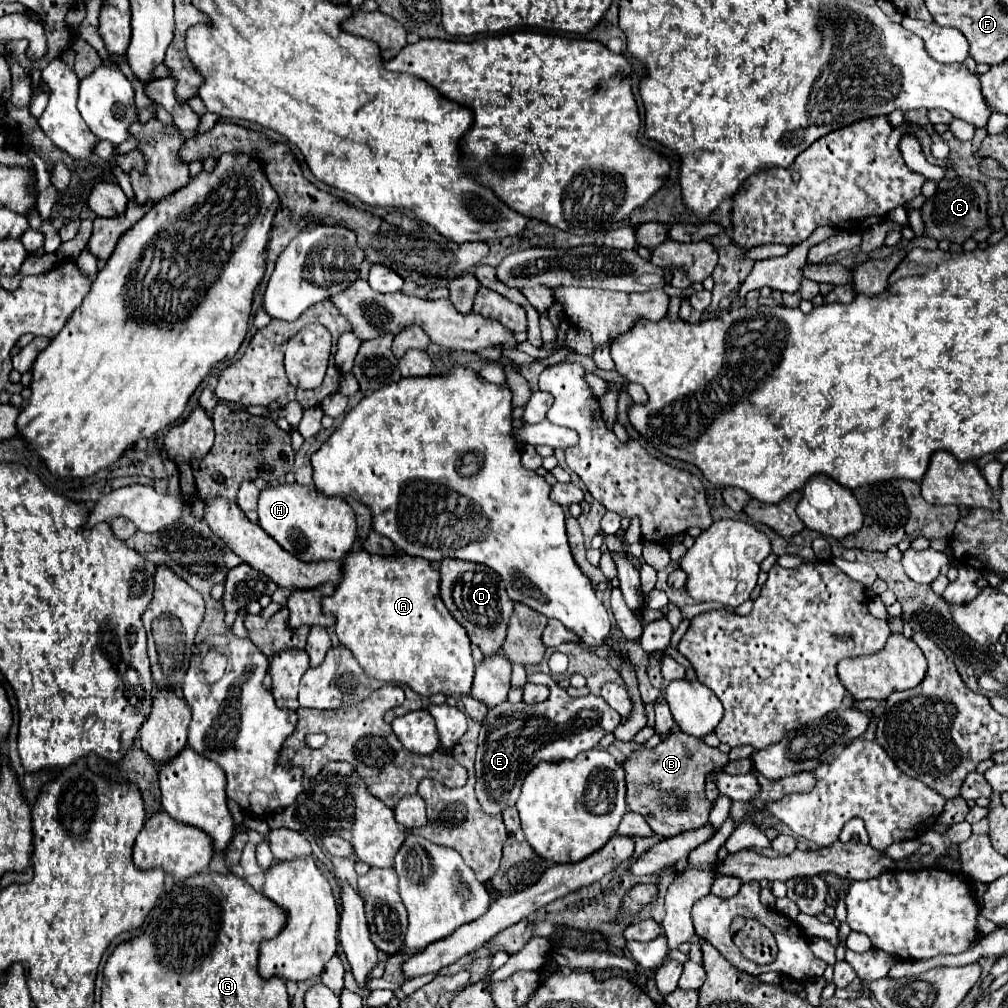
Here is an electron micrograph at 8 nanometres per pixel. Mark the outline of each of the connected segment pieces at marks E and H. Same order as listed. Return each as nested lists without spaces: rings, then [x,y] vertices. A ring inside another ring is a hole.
[[[551,689],[549,699],[541,703],[511,703],[503,701],[489,709],[479,731],[477,749],[477,797],[485,813],[501,813],[507,805],[515,805],[523,777],[539,761],[573,759],[583,751],[593,749],[601,737],[613,733],[621,715],[615,713],[601,697],[585,695],[571,697],[567,691]]]
[[[267,485],[259,495],[259,525],[301,561],[341,561],[357,539],[353,509],[341,497],[325,497],[313,485]]]

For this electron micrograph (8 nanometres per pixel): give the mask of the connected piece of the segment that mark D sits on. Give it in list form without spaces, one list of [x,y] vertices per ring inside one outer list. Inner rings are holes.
[[[443,559],[439,571],[441,571],[441,599],[451,611],[451,615],[467,629],[471,643],[479,645],[483,655],[499,651],[505,641],[507,621],[513,613],[513,601],[509,599],[499,573],[495,573],[487,565],[461,559]]]

